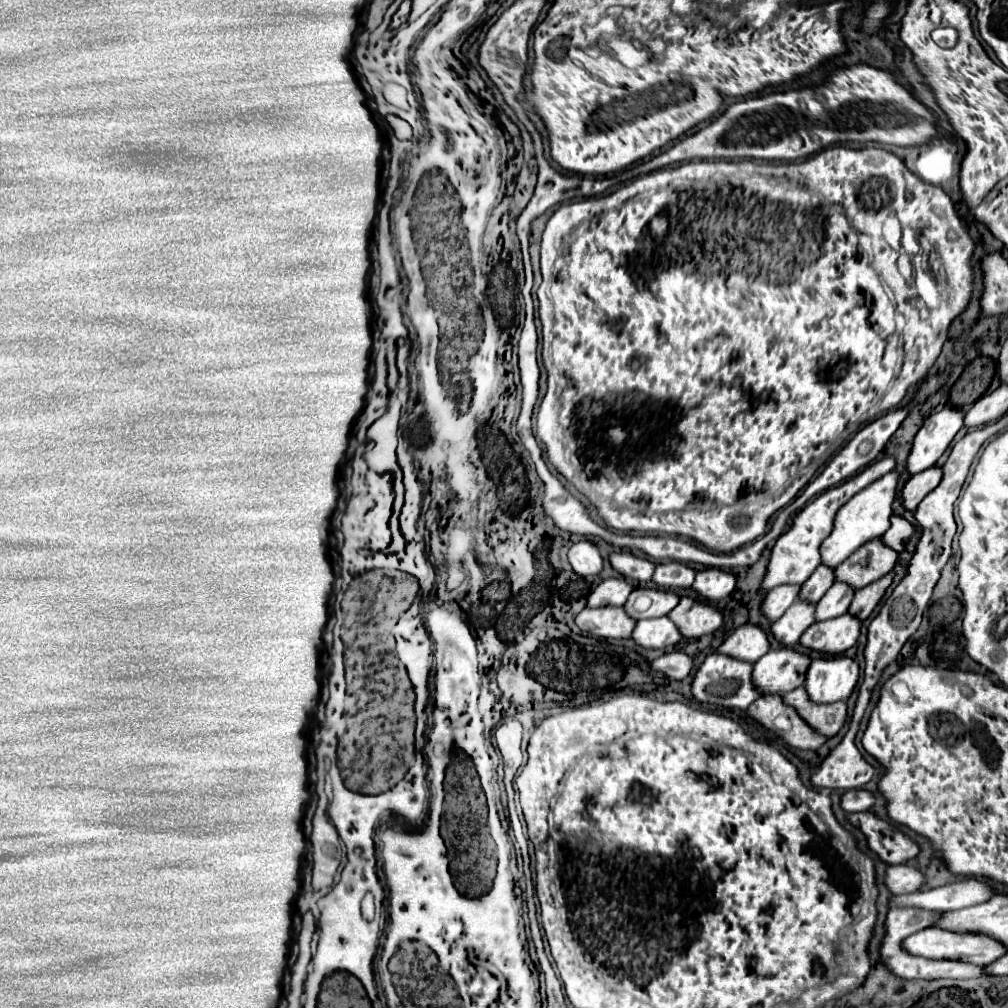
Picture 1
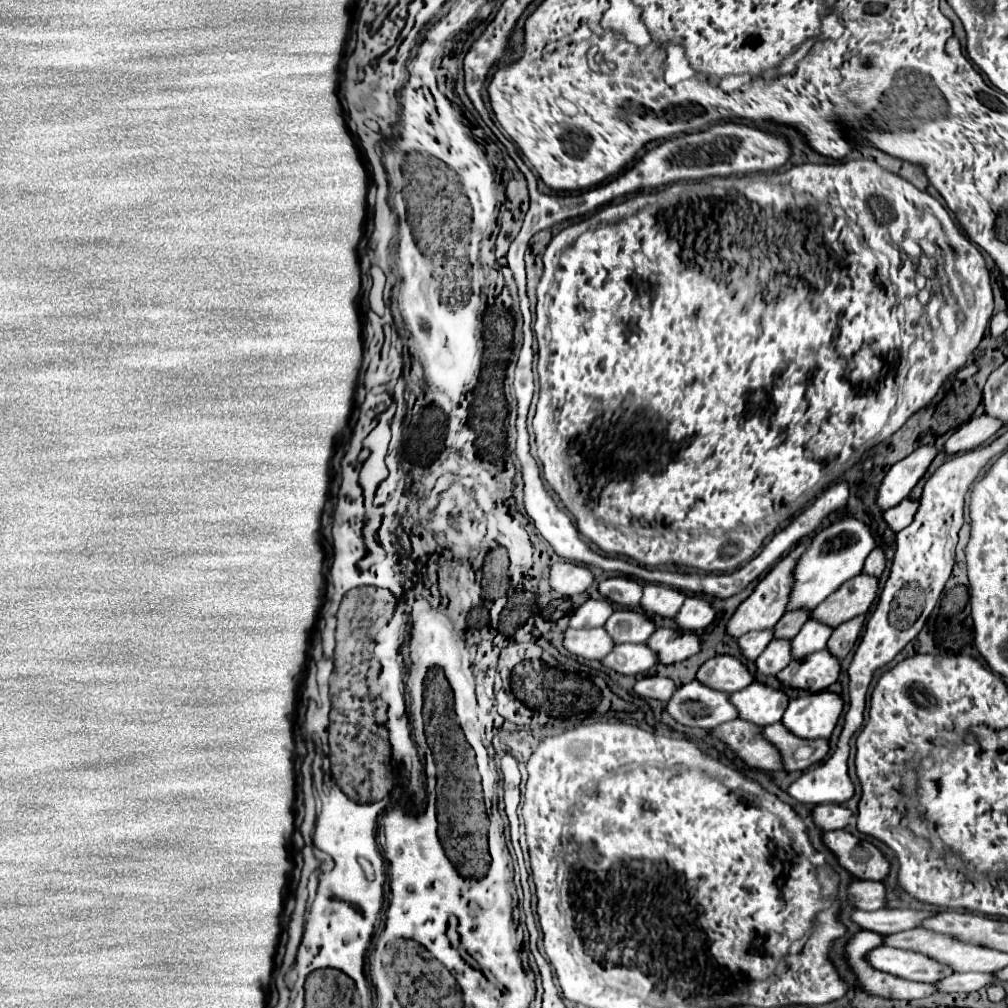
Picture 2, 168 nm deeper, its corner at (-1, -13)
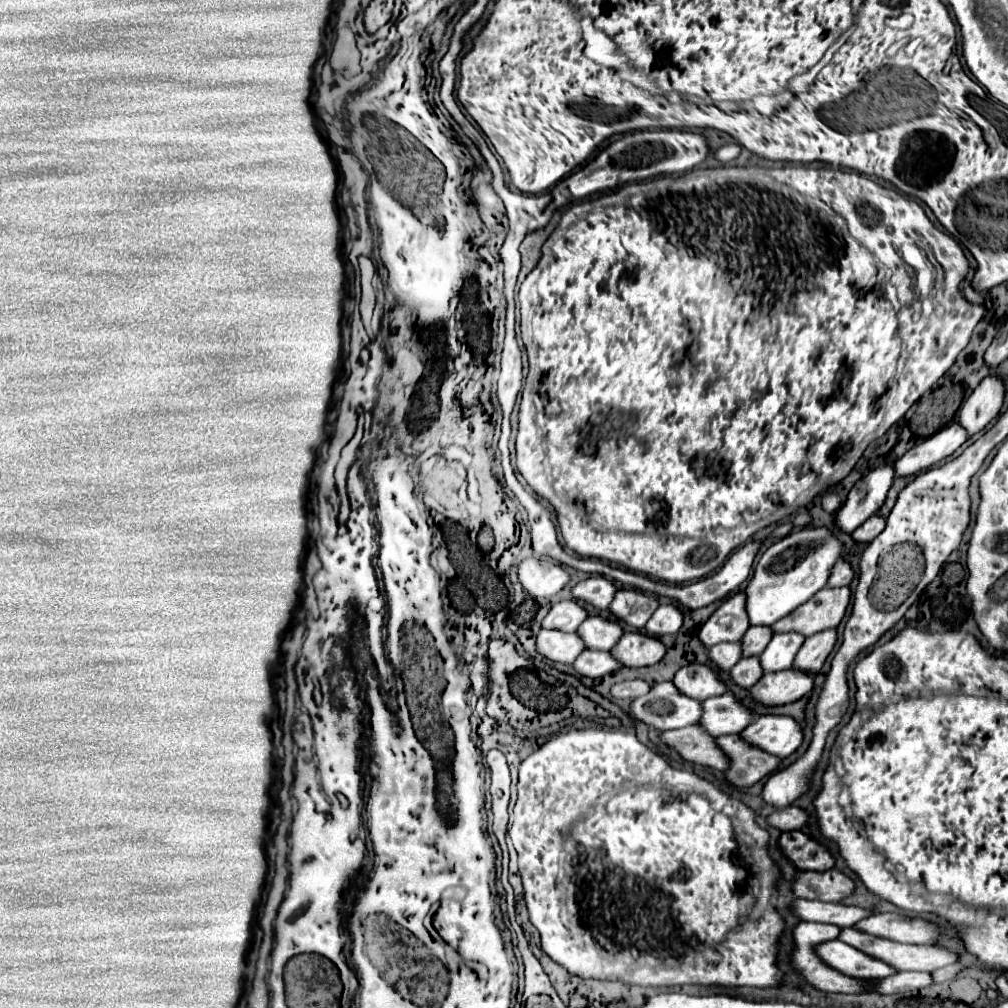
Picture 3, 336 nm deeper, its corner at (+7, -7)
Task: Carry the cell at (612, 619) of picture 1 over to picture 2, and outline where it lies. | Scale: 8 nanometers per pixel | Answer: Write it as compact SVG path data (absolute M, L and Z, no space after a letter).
M603 627L597 629L567 629L563 647L567 653L577 659L593 661L593 659L603 659L615 645L611 637L605 633Z

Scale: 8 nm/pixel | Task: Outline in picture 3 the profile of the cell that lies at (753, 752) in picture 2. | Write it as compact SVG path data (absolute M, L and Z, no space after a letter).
M697 723L687 725L683 729L675 729L675 731L663 731L661 737L667 745L677 749L683 759L687 759L691 763L719 769L719 771L729 769L729 757L717 745L717 739L713 735L709 735Z

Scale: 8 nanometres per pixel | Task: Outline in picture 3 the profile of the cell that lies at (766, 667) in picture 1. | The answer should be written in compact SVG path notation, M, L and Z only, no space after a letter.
M727 691L719 697L711 697L705 701L705 717L701 719L701 725L713 737L719 737L725 733L741 733L753 721L753 709L743 705L731 691Z

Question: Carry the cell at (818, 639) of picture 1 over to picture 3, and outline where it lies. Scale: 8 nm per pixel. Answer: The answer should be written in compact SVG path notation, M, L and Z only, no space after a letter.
M791 667L763 675L761 681L751 687L751 695L765 705L785 705L809 693L813 689L813 683L815 673Z

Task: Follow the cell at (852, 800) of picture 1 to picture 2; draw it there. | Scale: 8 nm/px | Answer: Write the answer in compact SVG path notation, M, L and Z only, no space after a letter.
M817 805L811 811L811 819L823 831L835 831L849 825L853 821L853 815L841 805Z

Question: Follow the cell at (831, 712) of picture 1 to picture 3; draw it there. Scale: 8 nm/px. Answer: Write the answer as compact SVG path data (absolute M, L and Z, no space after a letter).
M721 735L717 737L717 745L719 743L731 759L727 779L735 787L749 787L757 783L761 777L775 771L781 763L779 757L747 745L747 741L743 741L739 735Z

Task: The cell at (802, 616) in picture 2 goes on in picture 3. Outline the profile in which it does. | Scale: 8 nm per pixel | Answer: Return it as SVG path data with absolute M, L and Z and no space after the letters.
M751 627L745 637L741 639L743 641L743 657L747 655L761 655L765 651L765 647L769 645L773 637L773 631L767 627Z

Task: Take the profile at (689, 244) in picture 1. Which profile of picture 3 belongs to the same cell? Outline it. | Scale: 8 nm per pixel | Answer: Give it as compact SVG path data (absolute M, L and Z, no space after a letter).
M713 167L713 169L693 169L685 175L679 175L679 179L669 179L669 175L667 175L663 179L629 183L617 193L605 193L605 195L601 195L593 201L585 201L585 203L570 203L555 211L552 218L561 218L561 223L557 225L557 229L545 241L543 255L541 255L537 267L527 275L527 279L523 281L521 291L519 291L521 335L523 335L523 343L527 347L527 355L529 355L529 375L527 375L527 381L525 381L523 399L521 399L521 413L519 413L517 469L523 475L523 479L539 493L539 497L547 499L555 507L557 521L559 521L565 545L569 549L573 549L577 555L583 555L583 557L597 557L597 559L601 559L608 564L609 561L619 563L625 569L631 569L635 573L639 571L643 575L651 575L651 577L667 581L667 583L695 581L695 579L701 579L701 577L713 573L717 567L721 567L725 563L727 555L733 549L741 547L753 533L757 533L759 529L765 529L767 525L777 523L777 521L785 519L787 515L799 511L813 497L825 493L827 489L837 485L843 477L847 477L851 473L851 469L855 467L855 463L859 461L859 457L863 455L863 451L873 441L877 441L891 425L895 425L907 413L907 409L939 377L943 377L943 373L955 363L957 355L967 347L975 325L981 321L981 317L985 313L983 305L967 301L963 291L961 291L961 283L965 281L965 277L969 273L969 261L965 257L965 251L957 243L957 239L939 231L931 223L931 219L927 217L927 213L919 205L919 201L915 201L915 199L911 199L903 193L897 193L895 189L887 189L887 187L879 185L877 181L869 179L867 175L853 173L853 171L813 169L813 167L781 167L781 169L769 169L769 167Z

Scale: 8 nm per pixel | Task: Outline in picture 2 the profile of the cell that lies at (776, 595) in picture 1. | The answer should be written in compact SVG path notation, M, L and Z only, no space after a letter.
M767 629L767 631L751 631L749 635L739 637L737 645L739 645L739 649L741 649L745 659L755 661L765 651L765 647L769 645L771 639L773 639L773 631L771 629Z

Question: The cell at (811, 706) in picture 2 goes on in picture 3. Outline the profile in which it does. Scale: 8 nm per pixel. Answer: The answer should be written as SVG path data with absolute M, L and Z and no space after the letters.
M761 715L741 737L777 757L789 757L803 743L803 725L791 715Z

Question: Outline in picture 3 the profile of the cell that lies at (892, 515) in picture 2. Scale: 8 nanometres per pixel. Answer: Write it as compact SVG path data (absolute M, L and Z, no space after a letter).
M877 513L877 515L869 517L861 527L855 529L853 539L859 541L859 543L869 543L869 541L873 541L885 529L885 525L887 525L887 517Z

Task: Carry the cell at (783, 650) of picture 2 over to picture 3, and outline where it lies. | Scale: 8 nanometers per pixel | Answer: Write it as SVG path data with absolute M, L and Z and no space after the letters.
M743 657L733 669L731 669L731 677L737 685L741 687L753 687L761 677L763 677L763 671L761 671L761 661L759 657Z

